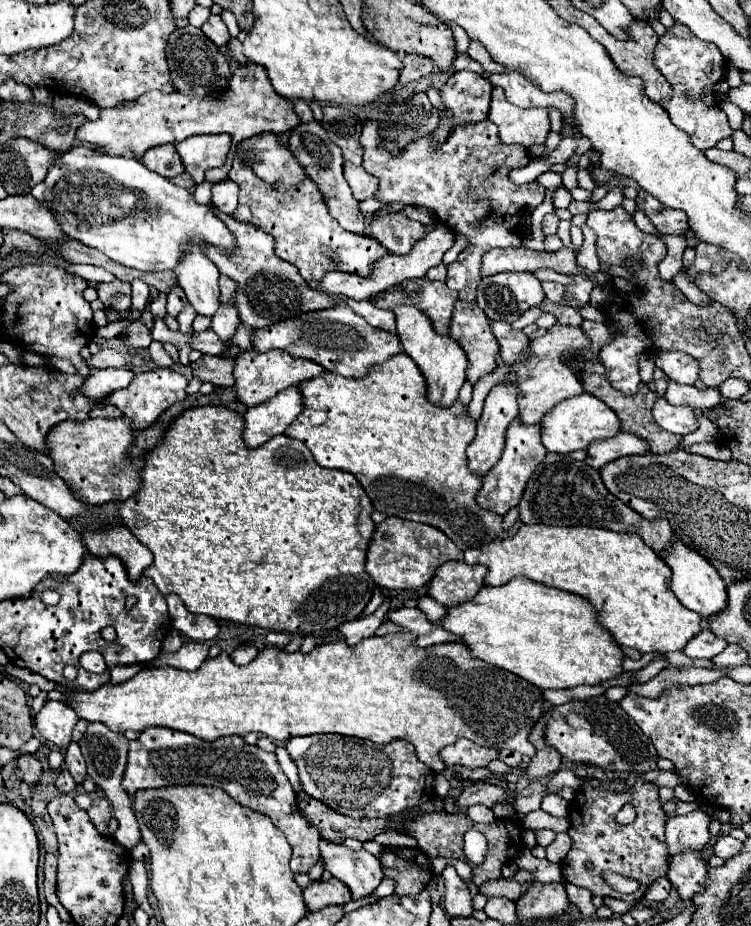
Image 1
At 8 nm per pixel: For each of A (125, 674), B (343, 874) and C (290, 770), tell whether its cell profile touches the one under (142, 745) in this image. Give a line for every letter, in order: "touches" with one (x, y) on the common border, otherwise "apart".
A: apart
B: touches (319, 850)
C: touches (285, 774)

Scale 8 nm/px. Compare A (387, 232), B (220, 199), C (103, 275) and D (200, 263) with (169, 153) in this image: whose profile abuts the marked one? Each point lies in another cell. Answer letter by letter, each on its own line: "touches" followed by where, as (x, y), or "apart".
A: apart
B: apart
C: apart
D: apart

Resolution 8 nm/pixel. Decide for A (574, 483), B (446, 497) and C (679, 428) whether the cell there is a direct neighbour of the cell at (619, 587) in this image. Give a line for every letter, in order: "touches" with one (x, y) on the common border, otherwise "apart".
A: touches (596, 527)
B: touches (479, 547)
C: apart

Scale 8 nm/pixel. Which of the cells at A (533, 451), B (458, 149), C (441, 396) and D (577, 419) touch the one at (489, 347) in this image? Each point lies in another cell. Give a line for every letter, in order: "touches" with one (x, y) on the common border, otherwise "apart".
A: apart
B: touches (467, 299)
C: touches (464, 350)
D: apart

